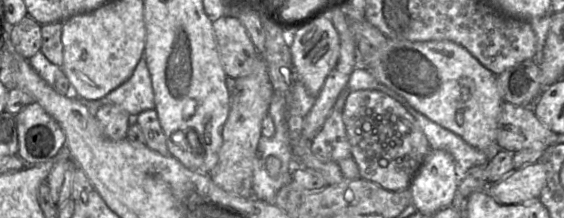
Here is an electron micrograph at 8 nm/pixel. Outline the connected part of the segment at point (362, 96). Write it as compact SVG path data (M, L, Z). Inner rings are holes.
M376 90L349 92L342 116L360 177L390 191L409 188L431 151L415 118L398 101Z

